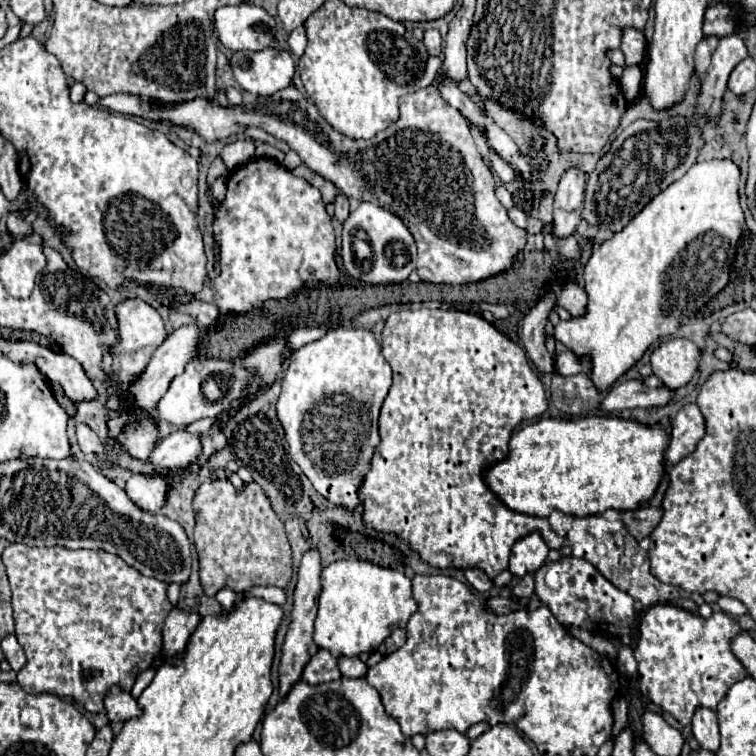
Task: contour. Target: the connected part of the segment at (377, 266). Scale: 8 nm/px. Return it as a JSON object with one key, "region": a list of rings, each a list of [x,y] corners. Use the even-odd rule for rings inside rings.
{"region":[[[361,202],[355,212],[349,214],[349,218],[343,222],[343,248],[341,248],[341,260],[345,270],[355,278],[363,280],[367,284],[395,284],[403,282],[417,264],[417,246],[409,232],[409,228],[403,224],[403,220],[397,214],[391,214],[389,210],[373,204],[373,202]],[[363,230],[367,234],[367,248],[357,246],[353,242],[355,234]]]}

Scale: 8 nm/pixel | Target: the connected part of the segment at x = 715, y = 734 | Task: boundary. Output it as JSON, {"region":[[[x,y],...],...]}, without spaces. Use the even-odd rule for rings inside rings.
{"region":[[[709,708],[695,710],[691,728],[701,748],[711,750],[711,752],[719,750],[719,724],[717,724],[717,714],[713,710]]]}

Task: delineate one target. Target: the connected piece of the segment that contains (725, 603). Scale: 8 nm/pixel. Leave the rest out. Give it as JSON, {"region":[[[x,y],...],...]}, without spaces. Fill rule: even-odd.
{"region":[[[721,596],[721,598],[717,600],[717,604],[721,606],[723,612],[727,612],[727,614],[731,614],[731,616],[743,616],[743,614],[747,614],[747,608],[745,608],[739,600],[735,600],[735,598]]]}

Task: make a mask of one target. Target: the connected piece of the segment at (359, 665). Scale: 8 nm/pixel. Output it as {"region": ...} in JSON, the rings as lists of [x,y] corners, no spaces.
{"region":[[[339,658],[339,670],[345,678],[363,678],[367,674],[367,666],[359,658]]]}

